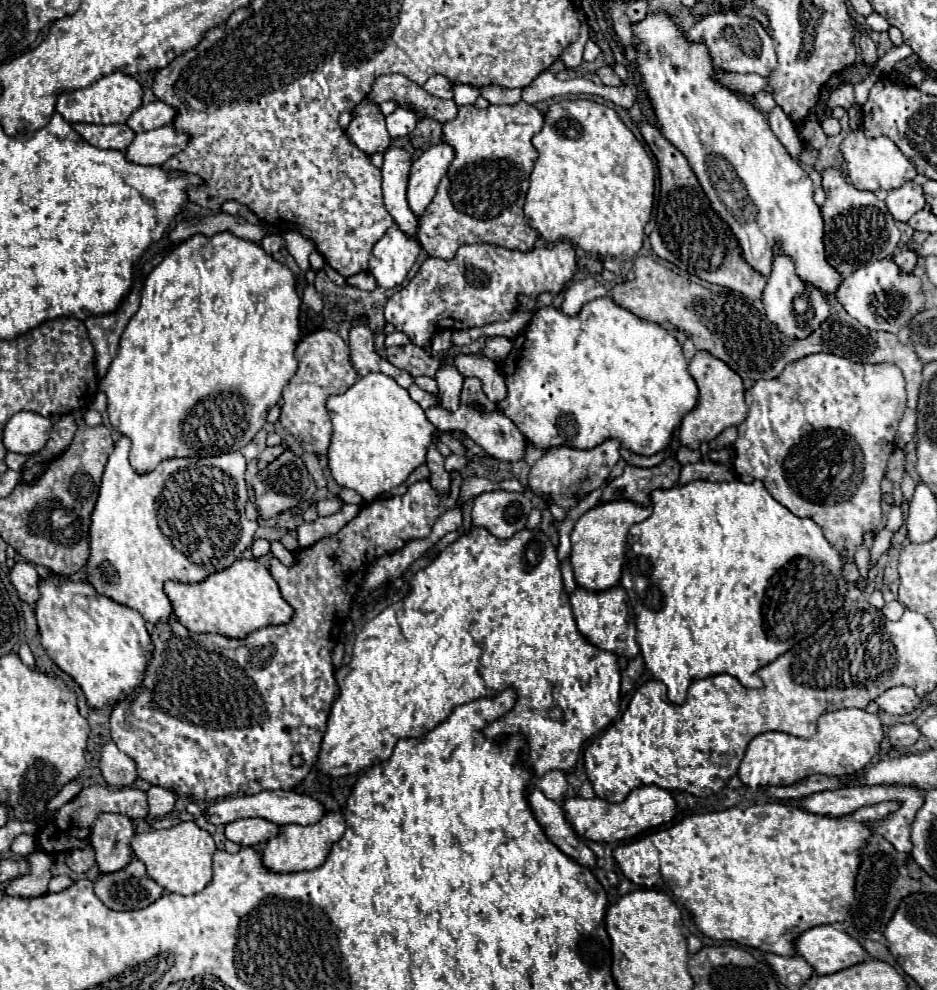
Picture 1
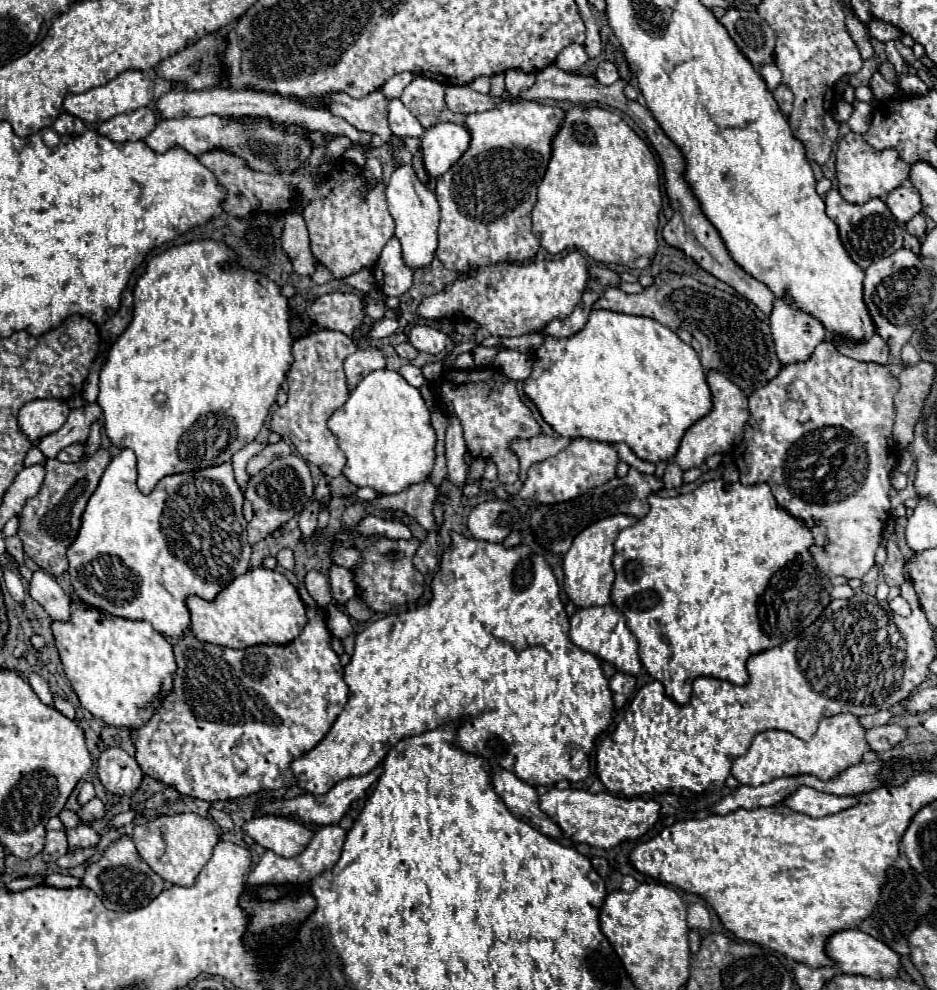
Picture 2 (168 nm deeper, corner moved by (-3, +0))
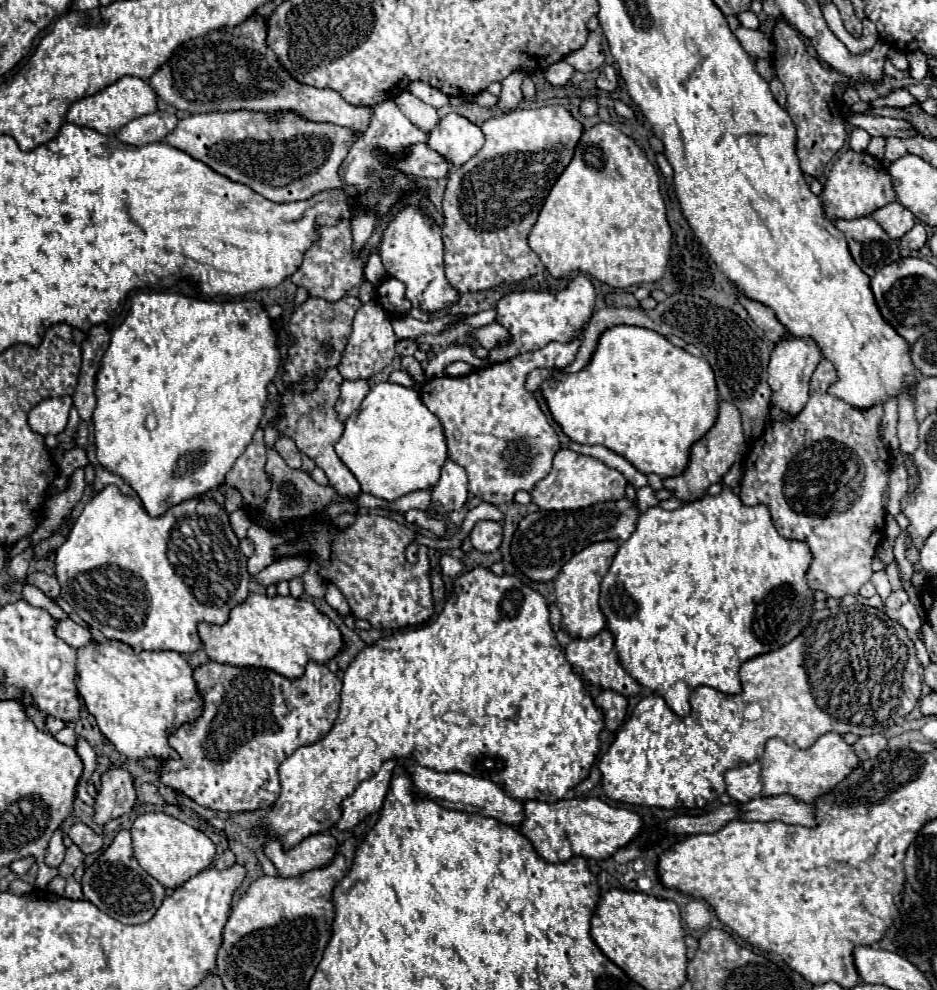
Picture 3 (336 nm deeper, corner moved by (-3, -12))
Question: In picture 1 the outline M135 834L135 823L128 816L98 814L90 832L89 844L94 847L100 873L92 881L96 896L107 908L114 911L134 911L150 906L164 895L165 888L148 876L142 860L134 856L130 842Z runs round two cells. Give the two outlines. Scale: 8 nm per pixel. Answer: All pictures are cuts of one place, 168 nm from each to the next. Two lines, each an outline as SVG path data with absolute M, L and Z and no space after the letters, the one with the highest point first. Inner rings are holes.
M98 814L90 832L89 844L94 847L95 859L101 872L115 872L129 864L134 852L130 842L135 823L128 816Z
M132 856L129 864L115 872L101 872L92 885L96 896L114 911L134 911L150 906L165 888L148 876L142 860Z

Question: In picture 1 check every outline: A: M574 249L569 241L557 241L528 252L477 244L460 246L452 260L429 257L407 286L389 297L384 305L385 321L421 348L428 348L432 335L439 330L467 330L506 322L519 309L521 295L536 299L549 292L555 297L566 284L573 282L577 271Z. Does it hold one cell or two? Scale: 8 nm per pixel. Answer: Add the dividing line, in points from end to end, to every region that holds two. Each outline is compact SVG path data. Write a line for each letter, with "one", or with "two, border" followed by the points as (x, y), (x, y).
A: one

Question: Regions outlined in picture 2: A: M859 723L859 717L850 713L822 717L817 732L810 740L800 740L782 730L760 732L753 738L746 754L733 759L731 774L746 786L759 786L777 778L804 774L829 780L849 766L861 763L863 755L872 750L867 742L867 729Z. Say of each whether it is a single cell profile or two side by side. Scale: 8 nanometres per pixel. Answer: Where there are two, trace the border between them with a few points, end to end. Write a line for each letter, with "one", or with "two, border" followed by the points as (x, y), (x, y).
A: one

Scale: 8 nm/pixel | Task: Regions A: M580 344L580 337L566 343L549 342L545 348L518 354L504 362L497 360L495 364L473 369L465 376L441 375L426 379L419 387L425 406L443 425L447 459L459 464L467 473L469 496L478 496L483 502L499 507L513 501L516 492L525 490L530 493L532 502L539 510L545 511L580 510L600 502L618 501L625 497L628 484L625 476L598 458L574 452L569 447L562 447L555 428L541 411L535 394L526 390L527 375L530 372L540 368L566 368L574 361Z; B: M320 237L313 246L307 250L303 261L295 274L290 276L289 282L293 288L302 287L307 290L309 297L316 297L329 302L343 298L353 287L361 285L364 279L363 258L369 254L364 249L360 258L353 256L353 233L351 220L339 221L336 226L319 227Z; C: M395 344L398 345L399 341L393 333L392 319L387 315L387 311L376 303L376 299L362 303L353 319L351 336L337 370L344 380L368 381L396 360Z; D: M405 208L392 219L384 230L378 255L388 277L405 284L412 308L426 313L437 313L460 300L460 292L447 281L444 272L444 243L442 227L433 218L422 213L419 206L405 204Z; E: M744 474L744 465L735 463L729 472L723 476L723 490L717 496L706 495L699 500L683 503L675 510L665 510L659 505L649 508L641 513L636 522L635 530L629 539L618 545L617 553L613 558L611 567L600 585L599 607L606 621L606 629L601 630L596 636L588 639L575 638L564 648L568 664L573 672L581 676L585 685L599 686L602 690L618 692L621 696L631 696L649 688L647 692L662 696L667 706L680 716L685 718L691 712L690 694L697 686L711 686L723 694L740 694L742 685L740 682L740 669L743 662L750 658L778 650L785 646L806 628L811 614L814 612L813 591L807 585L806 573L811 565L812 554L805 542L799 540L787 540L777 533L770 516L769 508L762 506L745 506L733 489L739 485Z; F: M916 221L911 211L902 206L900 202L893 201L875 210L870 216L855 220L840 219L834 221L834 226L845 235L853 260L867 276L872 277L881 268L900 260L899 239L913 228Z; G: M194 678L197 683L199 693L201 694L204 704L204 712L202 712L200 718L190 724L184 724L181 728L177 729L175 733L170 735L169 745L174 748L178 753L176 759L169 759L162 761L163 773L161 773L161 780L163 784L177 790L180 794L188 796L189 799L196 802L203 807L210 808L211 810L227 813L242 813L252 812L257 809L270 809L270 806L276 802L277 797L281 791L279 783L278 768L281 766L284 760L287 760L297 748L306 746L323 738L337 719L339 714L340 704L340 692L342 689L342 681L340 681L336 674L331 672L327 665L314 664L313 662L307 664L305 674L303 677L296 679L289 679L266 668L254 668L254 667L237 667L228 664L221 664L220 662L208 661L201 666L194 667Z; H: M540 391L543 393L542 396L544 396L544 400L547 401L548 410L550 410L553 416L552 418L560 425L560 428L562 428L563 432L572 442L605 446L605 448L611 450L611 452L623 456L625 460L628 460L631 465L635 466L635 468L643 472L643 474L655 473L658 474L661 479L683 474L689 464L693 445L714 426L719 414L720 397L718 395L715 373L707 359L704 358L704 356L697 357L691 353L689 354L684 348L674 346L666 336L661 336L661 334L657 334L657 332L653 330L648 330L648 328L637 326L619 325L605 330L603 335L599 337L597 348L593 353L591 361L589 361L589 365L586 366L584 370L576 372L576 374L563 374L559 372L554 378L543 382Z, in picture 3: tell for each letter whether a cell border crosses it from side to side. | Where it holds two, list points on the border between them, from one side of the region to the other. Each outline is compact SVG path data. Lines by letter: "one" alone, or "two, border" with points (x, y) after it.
A: two, border (561, 446), (552, 457), (550, 470), (534, 486), (531, 492)
B: one
C: one
D: one
E: two, border (605, 629), (612, 635), (617, 660), (638, 683), (641, 689)
F: two, border (869, 216), (893, 239), (898, 241)
G: one
H: one

